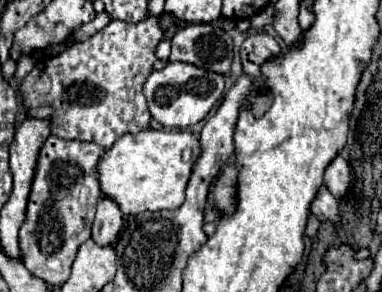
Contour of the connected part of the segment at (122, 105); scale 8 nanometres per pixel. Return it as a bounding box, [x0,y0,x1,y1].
[21,16,163,148]

